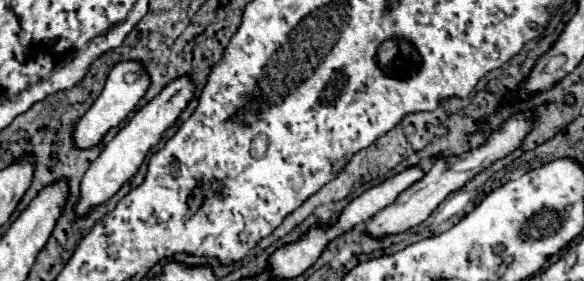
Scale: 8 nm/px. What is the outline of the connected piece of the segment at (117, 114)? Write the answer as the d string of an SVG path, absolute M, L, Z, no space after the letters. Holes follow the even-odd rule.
M125 60L115 64L115 68L109 72L107 76L107 84L101 92L101 96L95 100L95 104L87 110L87 114L83 116L83 120L79 120L77 130L75 130L75 146L77 148L91 148L95 144L101 142L101 138L119 122L123 122L127 118L127 114L139 104L139 100L145 96L147 88L149 88L151 80L145 68L141 68L141 62L137 60ZM127 72L139 74L135 80L127 80Z

